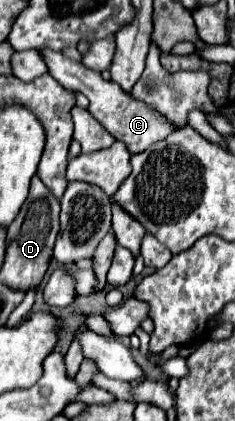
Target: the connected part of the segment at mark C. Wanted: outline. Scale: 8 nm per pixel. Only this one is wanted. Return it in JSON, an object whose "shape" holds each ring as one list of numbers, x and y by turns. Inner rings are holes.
{"shape":[[41,49,41,53,45,55,45,63,47,67,51,67,51,75,65,87,71,91,79,91,89,99,89,113,107,129,111,131,111,135,119,141,123,141,127,145,127,149,131,153,139,153,145,151,151,143,157,143,161,139,165,139,169,133,175,131,175,125,163,117,159,111,155,111,151,105,135,99,131,93,123,91,117,83,113,81,105,81,101,77,101,73,91,71,89,67,83,67,83,63,77,63,73,59,67,59,63,53,59,51,51,51,51,49]]}

